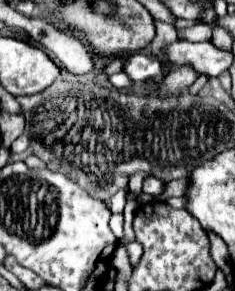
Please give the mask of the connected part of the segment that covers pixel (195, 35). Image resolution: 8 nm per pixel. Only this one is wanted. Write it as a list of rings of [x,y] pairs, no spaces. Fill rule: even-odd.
[[[198,23],[198,25],[176,29],[176,31],[178,31],[178,39],[182,39],[182,41],[208,41],[210,33],[212,33],[212,27],[208,27],[204,23]]]

